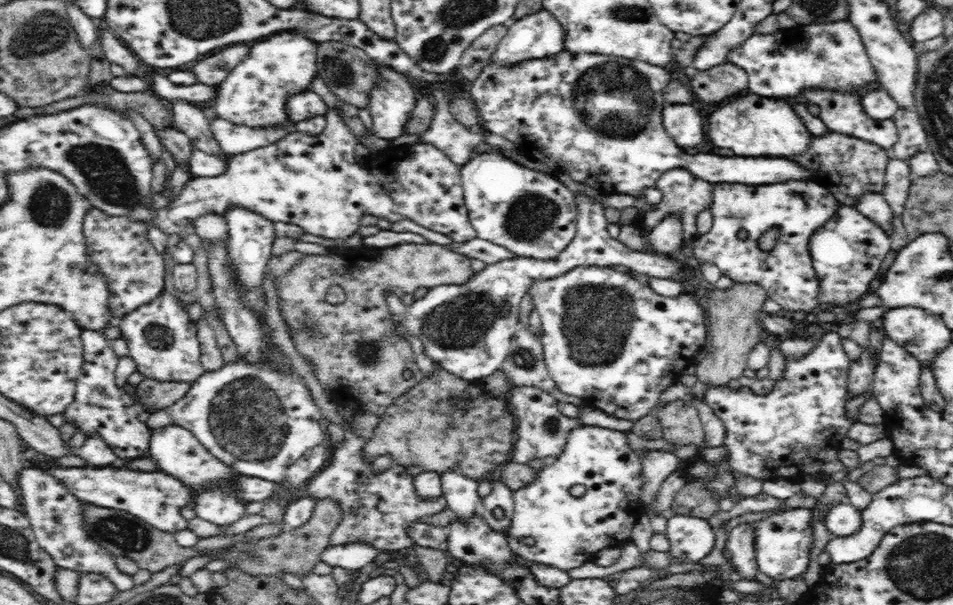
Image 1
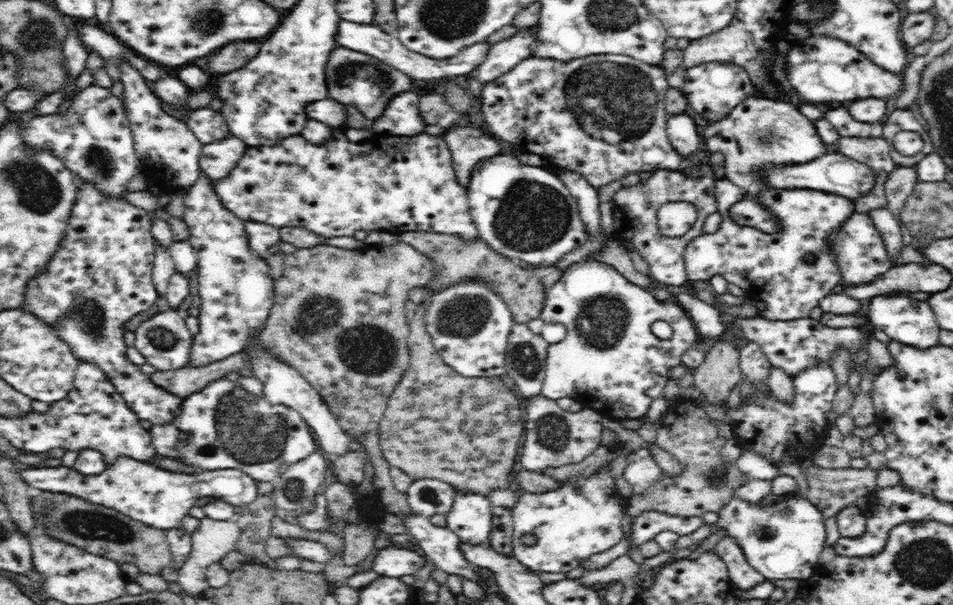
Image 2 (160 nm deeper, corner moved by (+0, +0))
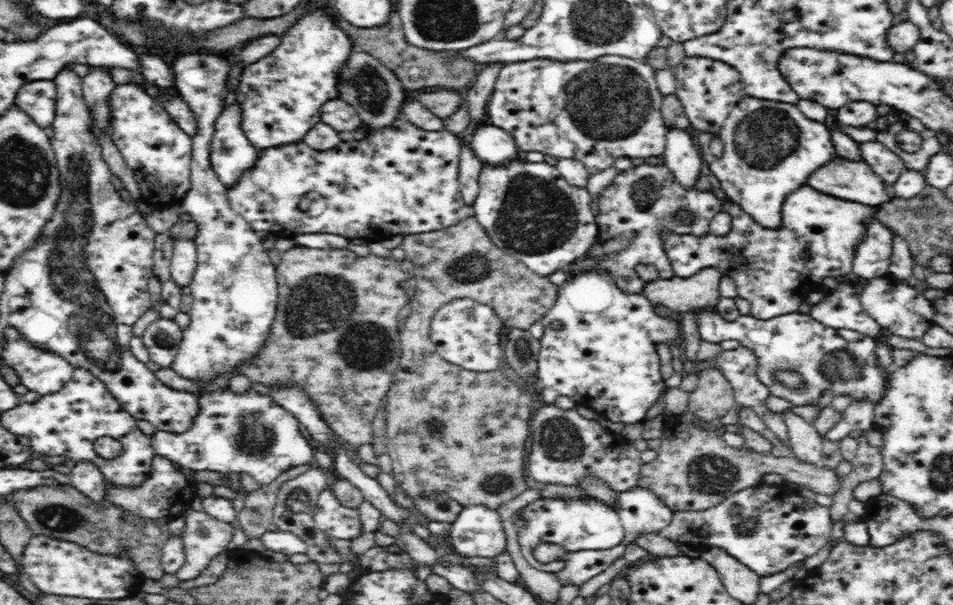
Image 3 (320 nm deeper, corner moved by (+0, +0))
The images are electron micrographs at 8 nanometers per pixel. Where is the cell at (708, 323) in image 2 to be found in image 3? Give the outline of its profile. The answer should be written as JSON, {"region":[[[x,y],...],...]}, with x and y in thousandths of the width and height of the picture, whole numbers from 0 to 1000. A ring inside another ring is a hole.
{"region":[[[728,511],[731,519],[732,550],[735,559],[741,562],[742,567],[749,565],[753,569],[760,562],[774,562],[776,574],[781,572],[791,580],[794,592],[794,623],[806,640],[806,646],[814,656],[828,661],[833,671],[856,669],[863,651],[867,651],[867,645],[871,645],[874,655],[893,655],[894,664],[900,661],[912,661],[919,669],[928,658],[928,645],[932,635],[932,621],[937,608],[928,608],[921,603],[918,577],[919,567],[913,555],[902,552],[896,545],[888,542],[871,542],[863,537],[860,532],[852,527],[849,519],[841,519],[838,516],[829,516],[828,519],[814,522],[808,529],[796,529],[792,524],[783,521],[776,522],[771,532],[762,532],[758,522],[751,514],[741,514],[737,511]],[[815,612],[835,613],[842,621],[842,638],[839,641],[827,641],[818,631],[812,628],[812,617]]]}

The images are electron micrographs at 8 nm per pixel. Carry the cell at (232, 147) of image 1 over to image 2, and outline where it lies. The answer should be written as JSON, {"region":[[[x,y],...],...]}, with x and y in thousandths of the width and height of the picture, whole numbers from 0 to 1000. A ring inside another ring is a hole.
{"region":[[[219,177],[201,180],[193,200],[212,238],[227,235],[243,220],[232,183]]]}

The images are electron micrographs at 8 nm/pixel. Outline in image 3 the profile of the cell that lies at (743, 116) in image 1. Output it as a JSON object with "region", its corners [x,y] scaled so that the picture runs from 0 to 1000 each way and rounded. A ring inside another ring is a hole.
{"region":[[[782,157],[767,180],[768,185],[751,221],[732,217],[730,225],[732,228],[731,245],[736,255],[739,255],[736,260],[739,261],[743,276],[745,276],[745,283],[758,306],[758,314],[762,319],[766,334],[776,340],[778,349],[797,369],[801,377],[816,380],[815,377],[818,377],[821,370],[820,349],[825,324],[833,314],[838,314],[839,307],[847,304],[848,291],[854,281],[858,281],[860,274],[865,274],[865,271],[869,271],[877,261],[873,225],[863,202],[846,195],[833,172],[800,165]],[[749,223],[756,226],[760,240],[760,251],[758,251],[756,261],[751,261],[744,243]]]}

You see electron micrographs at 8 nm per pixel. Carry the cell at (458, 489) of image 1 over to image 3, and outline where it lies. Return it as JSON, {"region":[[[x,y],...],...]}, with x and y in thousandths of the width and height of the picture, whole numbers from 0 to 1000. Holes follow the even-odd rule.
{"region":[[[505,833],[487,836],[473,866],[471,896],[485,919],[519,924],[531,906],[526,853]]]}

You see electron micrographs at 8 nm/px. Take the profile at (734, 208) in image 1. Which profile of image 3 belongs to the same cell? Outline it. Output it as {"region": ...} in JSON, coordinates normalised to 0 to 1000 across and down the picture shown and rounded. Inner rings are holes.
{"region":[[[844,307],[827,324],[820,349],[821,370],[816,380],[801,377],[797,369],[778,349],[776,340],[766,334],[764,324],[759,344],[768,360],[767,383],[763,390],[730,392],[699,383],[695,390],[697,415],[709,456],[724,460],[739,441],[749,441],[758,456],[768,460],[772,468],[774,491],[787,501],[786,522],[796,529],[808,529],[829,516],[838,516],[839,504],[846,493],[844,483],[848,469],[863,468],[864,460],[876,461],[890,453],[894,445],[896,417],[908,393],[912,362],[920,355],[918,344],[870,324],[850,307]],[[843,418],[848,418],[850,428],[844,428]]]}

